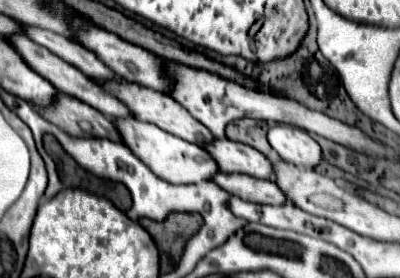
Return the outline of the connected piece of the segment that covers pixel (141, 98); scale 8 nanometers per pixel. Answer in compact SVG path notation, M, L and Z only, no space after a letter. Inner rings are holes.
M134 84L134 86L114 86L114 90L118 90L118 96L120 96L120 98L126 98L126 102L130 102L130 106L134 106L134 110L138 110L138 114L142 114L140 120L144 120L144 122L156 124L156 126L160 126L162 130L166 130L166 132L170 132L170 134L174 134L174 136L180 136L180 138L186 140L186 142L198 144L198 146L202 146L202 148L210 146L210 144L216 140L216 136L214 136L202 122L198 122L182 104L178 104L178 102L176 102L172 96L168 96L168 94L158 94L158 92L154 92L154 90L150 90L150 88L144 88L144 86L140 86L140 84Z

